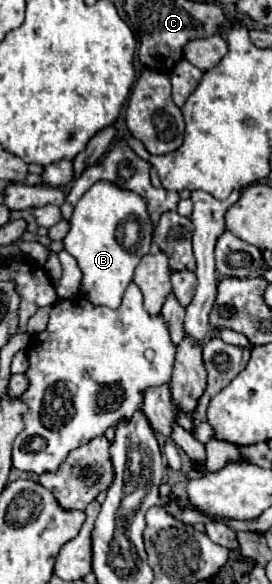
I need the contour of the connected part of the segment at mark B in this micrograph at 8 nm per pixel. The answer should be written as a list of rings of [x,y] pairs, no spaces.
[[[99,181],[79,199],[69,223],[71,229],[63,243],[77,259],[83,273],[81,295],[93,305],[117,309],[127,285],[133,279],[135,267],[141,257],[149,253],[153,227],[145,201],[135,197],[135,193],[123,193],[123,189],[115,189],[115,185],[107,185],[107,181]]]

